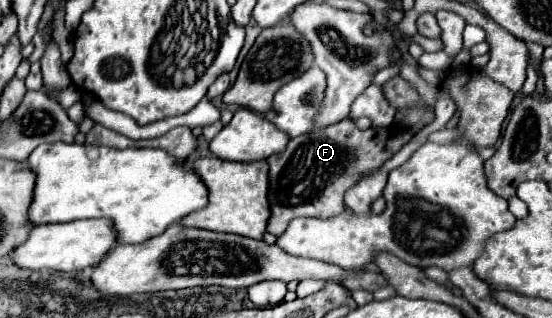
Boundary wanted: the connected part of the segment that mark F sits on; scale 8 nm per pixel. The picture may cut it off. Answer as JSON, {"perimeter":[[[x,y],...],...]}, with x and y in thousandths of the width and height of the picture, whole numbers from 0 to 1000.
{"perimeter":[[[623,374],[623,381],[612,381],[609,393],[572,406],[572,412],[562,412],[554,425],[525,437],[514,481],[496,481],[486,500],[486,513],[489,513],[489,588],[493,588],[489,594],[493,682],[486,695],[486,733],[493,733],[493,739],[514,733],[514,720],[522,714],[522,695],[529,695],[536,682],[594,689],[594,682],[605,682],[605,676],[616,676],[620,664],[627,664],[623,607],[630,594],[638,594],[638,582],[645,569],[652,569],[652,557],[663,557],[667,544],[678,544],[681,531],[688,531],[732,450],[739,450],[754,425],[757,406],[761,406],[757,393],[750,393],[746,412],[732,406],[725,393],[710,393],[710,399],[670,399],[670,406],[656,412],[638,381]]]}

